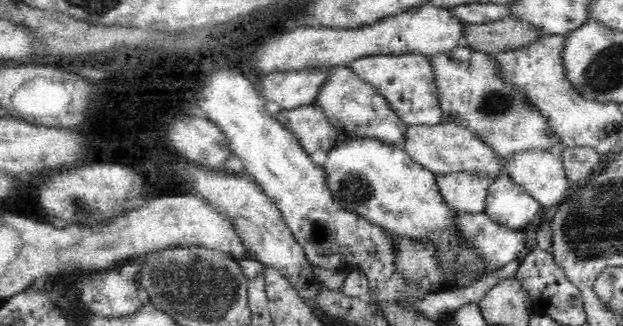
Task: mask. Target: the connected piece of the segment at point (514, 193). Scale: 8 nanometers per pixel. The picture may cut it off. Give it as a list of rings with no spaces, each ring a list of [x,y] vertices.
[[[502,172],[488,189],[483,214],[494,225],[502,229],[512,233],[525,233],[526,226],[533,222],[540,210],[542,210],[542,207],[539,202],[529,194],[526,194],[523,186],[516,185],[506,173]]]

